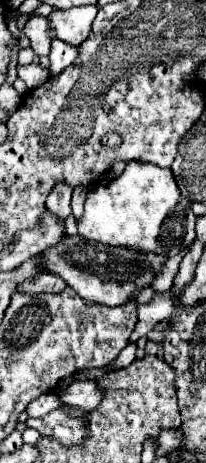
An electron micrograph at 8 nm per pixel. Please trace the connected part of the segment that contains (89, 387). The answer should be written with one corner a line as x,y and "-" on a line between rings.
75,380
71,386
61,390
59,396
63,404
69,404
79,412
89,412
101,404
101,400
105,398
105,392
99,388
97,380

